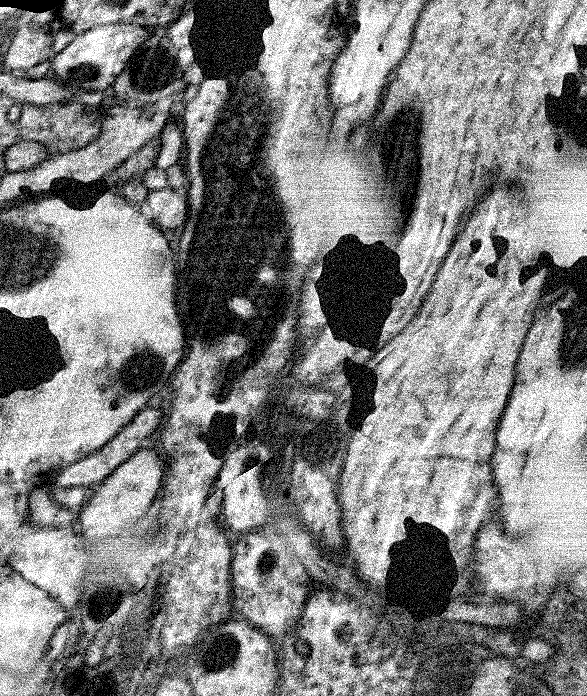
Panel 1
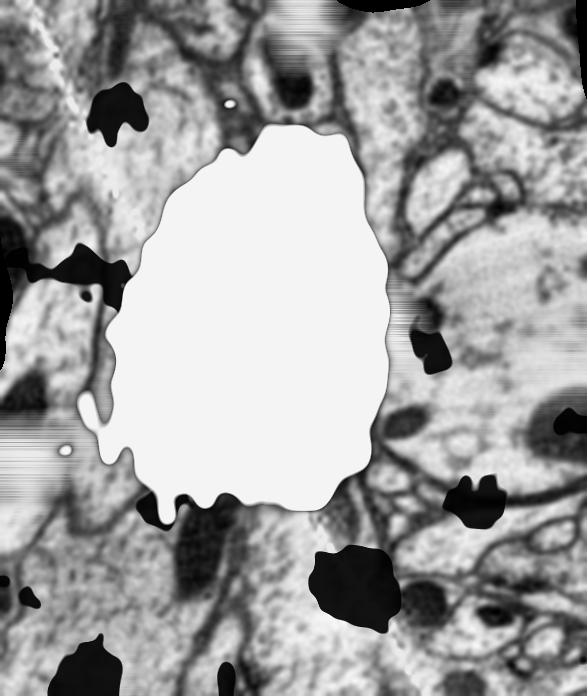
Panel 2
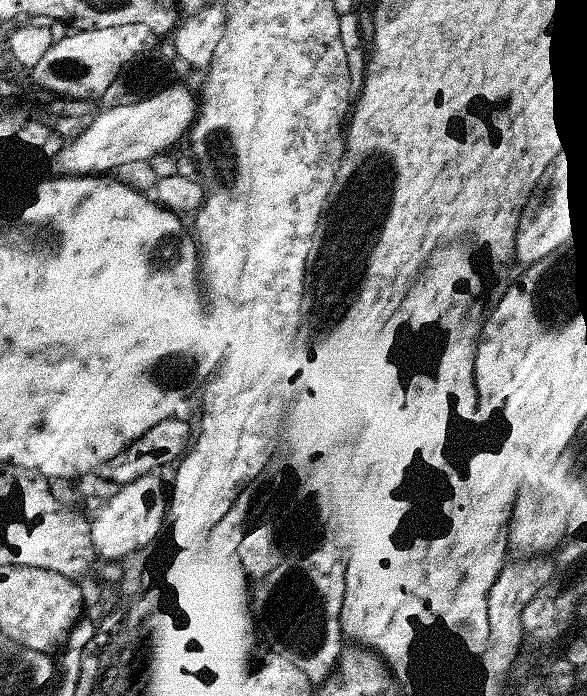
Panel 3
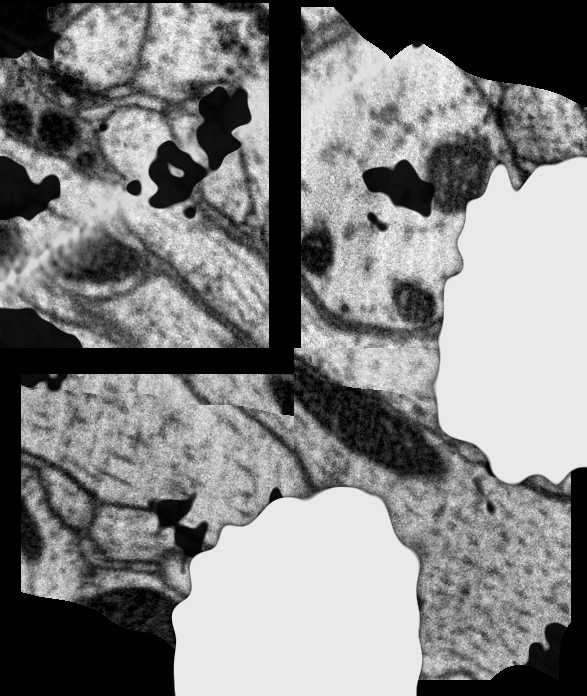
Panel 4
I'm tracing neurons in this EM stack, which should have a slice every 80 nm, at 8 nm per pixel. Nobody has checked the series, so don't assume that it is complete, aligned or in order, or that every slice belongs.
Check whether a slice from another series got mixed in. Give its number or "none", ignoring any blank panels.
none

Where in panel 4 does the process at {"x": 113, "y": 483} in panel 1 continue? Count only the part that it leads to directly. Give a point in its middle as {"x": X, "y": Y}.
{"x": 136, "y": 142}

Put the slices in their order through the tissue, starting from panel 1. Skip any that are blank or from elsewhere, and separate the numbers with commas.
1, 2, 3, 4

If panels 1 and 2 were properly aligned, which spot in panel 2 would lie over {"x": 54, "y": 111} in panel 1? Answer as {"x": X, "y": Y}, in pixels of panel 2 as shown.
{"x": 522, "y": 581}

